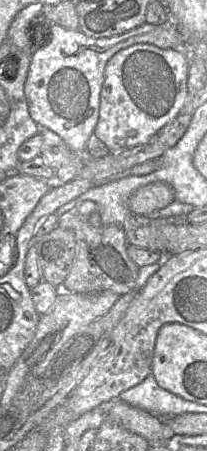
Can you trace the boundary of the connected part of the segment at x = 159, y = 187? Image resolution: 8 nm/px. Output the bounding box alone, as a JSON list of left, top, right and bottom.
[128,182,175,216]

